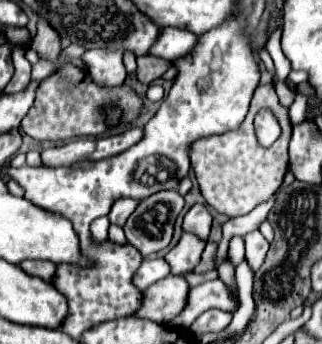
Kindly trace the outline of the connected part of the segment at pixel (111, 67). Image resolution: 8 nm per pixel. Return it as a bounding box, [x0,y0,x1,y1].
[80,50,126,86]

